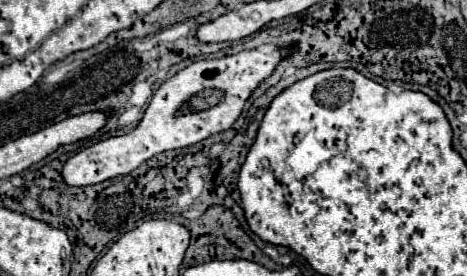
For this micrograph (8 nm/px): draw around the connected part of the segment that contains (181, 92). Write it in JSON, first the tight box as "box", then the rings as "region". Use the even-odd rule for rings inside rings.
{"box":[63,48,291,186],"region":[[[275,48],[271,54],[259,50],[243,50],[219,60],[193,62],[179,74],[165,80],[151,98],[143,120],[135,130],[123,136],[107,138],[83,148],[65,162],[63,174],[69,186],[89,186],[103,180],[131,174],[151,156],[165,150],[179,150],[205,140],[211,134],[221,134],[239,118],[251,92],[273,74],[277,64],[291,54],[291,48]]]}

